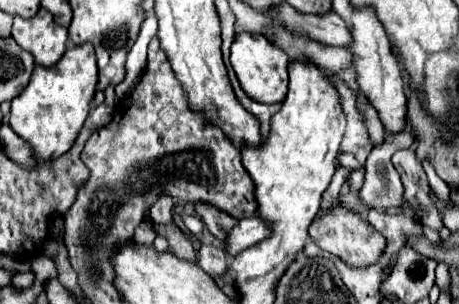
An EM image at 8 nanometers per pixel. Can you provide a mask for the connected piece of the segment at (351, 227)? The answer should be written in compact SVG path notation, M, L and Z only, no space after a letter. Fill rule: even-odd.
M341 200L337 202L337 206L327 210L321 218L313 220L313 224L309 226L309 236L321 250L331 252L339 256L345 264L357 266L357 268L377 262L377 258L383 254L383 248L385 248L385 238L369 224L369 220L349 210Z

